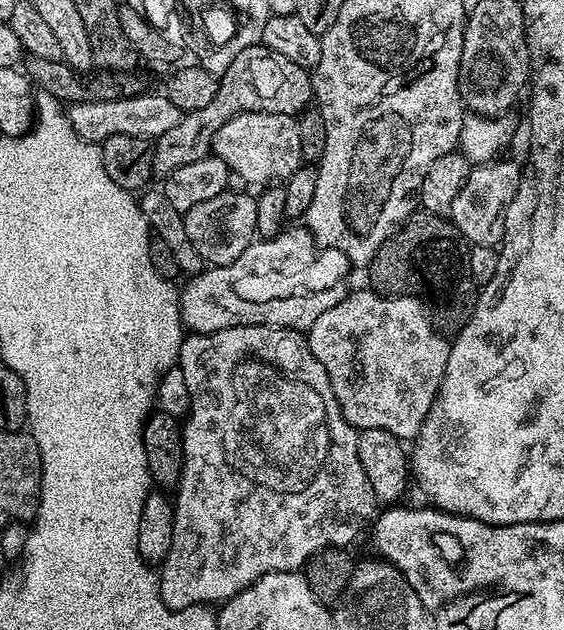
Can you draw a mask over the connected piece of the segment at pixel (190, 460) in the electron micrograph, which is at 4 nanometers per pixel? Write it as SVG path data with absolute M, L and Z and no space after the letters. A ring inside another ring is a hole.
M242 325L241 327L222 329L216 333L188 332L186 336L184 336L181 347L179 348L177 366L180 371L184 373L185 384L191 396L191 405L181 425L181 432L183 434L183 466L179 472L179 484L173 493L173 504L175 507L173 543L169 547L169 555L165 555L165 559L161 562L161 568L158 570L159 594L163 602L168 605L170 609L184 609L190 605L198 605L200 603L215 603L211 601L222 603L228 601L233 595L240 593L245 587L249 587L257 579L261 579L261 575L265 575L266 573L293 573L302 570L304 566L306 566L307 560L313 555L317 555L323 549L350 546L349 543L354 539L355 533L361 532L363 524L365 524L367 520L368 524L368 522L376 516L377 502L373 495L373 491L369 487L369 479L365 475L365 467L361 467L361 455L357 451L360 430L354 429L343 417L341 407L337 403L337 395L333 395L333 387L329 383L329 375L325 375L325 367L321 367L321 363L317 363L317 359L311 354L311 348L307 346L306 336L298 329L278 329L275 325Z

